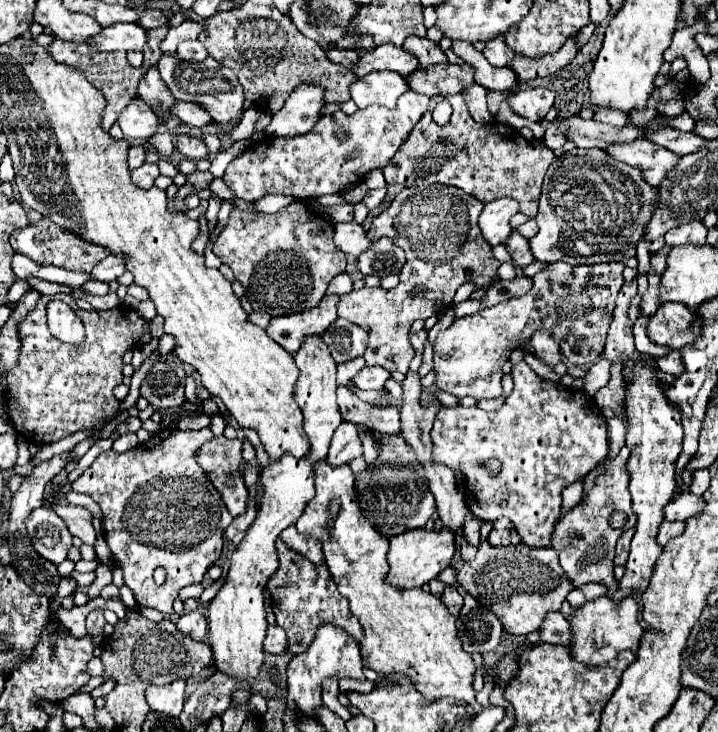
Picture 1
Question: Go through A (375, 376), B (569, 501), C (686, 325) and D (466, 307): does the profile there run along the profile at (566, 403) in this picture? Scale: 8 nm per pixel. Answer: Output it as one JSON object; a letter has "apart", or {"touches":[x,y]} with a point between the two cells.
{"A":"apart","B":{"touches":[565,488]},"C":"apart","D":"apart"}

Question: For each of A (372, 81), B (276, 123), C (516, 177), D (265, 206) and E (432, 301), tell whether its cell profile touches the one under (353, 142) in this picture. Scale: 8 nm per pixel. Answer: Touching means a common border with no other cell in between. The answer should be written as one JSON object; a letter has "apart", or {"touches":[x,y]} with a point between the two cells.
{"A":{"touches":[386,106]},"B":{"touches":[297,134]},"C":{"touches":[406,139]},"D":{"touches":[278,194]},"E":"apart"}

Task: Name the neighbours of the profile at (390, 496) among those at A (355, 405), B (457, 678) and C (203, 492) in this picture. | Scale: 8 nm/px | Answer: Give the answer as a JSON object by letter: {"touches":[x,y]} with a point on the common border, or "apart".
{"A":{"touches":[391,434]},"B":{"touches":[369,521]},"C":"apart"}

